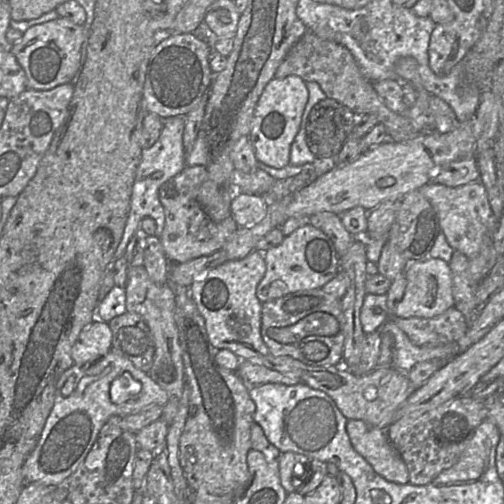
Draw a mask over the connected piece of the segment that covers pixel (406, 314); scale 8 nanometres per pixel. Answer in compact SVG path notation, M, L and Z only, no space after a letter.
M436 258L408 263L404 270L406 288L391 318L430 319L443 314L453 306L452 277L449 265Z

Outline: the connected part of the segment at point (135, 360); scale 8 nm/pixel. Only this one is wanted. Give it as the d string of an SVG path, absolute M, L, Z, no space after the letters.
M126 311L108 323L112 331L111 350L148 373L153 364L155 346L153 335L142 317Z

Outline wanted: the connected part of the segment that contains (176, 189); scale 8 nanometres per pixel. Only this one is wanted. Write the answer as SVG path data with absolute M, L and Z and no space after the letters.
M186 166L159 190L159 198L165 211L165 226L160 239L171 263L188 262L224 249L239 228L232 216L219 223L212 221L197 202L197 189L207 178L208 171L205 166Z

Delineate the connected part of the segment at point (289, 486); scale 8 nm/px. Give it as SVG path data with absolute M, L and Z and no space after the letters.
M294 452L281 453L277 459L279 475L287 493L298 492L310 478L311 459Z

